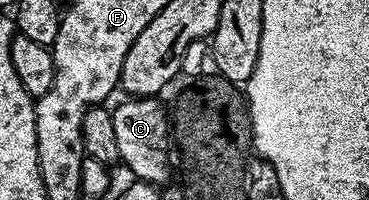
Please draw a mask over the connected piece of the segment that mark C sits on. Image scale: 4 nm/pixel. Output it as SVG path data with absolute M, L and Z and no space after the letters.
M130 97L129 102L121 102L113 110L113 119L115 120L115 140L119 144L119 156L123 166L133 173L134 179L142 182L151 182L162 184L169 178L169 150L171 154L171 118L167 113L167 106L157 102L156 97L134 98Z

